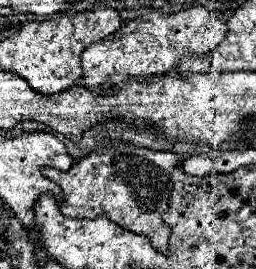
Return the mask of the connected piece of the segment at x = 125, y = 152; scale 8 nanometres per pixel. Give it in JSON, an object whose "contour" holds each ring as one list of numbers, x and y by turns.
{"contour":[[109,139,109,145,107,141,95,145,95,149,79,159,69,171,43,167,43,175,61,187,63,201,59,209,63,215,97,217,105,211,113,223,139,235,147,235,155,249,167,251,171,231,163,223,161,215,167,209,169,193,173,187,171,171,179,161,181,157,171,151,153,151,121,139]]}

